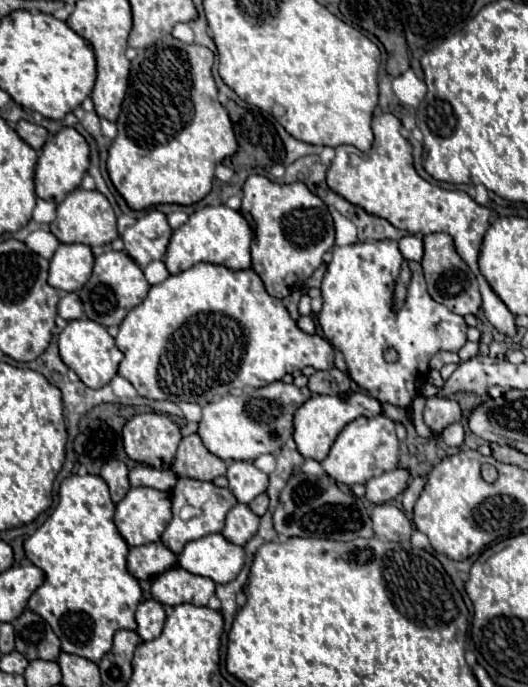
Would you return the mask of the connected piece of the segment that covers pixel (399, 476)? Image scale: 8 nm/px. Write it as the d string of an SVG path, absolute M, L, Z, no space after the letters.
M397 467L389 473L383 473L379 477L373 477L367 481L367 499L375 505L381 503L389 503L393 501L399 493L403 493L403 489L407 487L409 481L409 469Z

